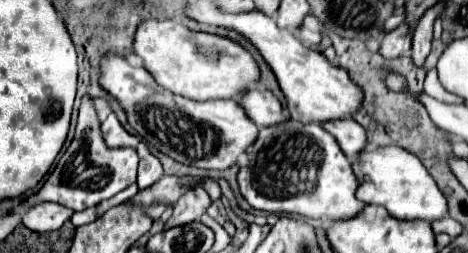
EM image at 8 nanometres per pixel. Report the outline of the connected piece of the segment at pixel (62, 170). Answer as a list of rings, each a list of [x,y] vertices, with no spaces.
[[[86,94],[80,102],[76,134],[74,134],[68,150],[58,160],[56,168],[48,174],[42,188],[20,202],[20,206],[16,208],[18,212],[22,212],[38,202],[44,202],[44,200],[60,202],[72,210],[84,210],[84,208],[96,206],[98,202],[118,194],[120,190],[124,190],[126,186],[136,182],[136,168],[138,168],[136,148],[110,148],[104,142],[100,126],[102,126],[102,122],[98,120],[98,112],[94,108],[94,98],[90,94]]]

